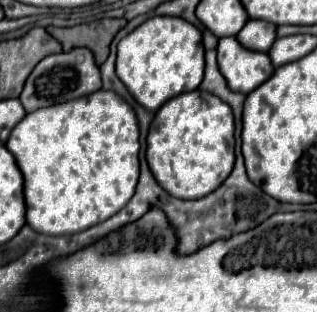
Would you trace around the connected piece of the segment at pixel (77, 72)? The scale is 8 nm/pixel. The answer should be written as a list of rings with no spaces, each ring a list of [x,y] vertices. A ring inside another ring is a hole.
[[[79,47],[67,53],[55,53],[55,55],[47,55],[45,59],[41,59],[31,71],[31,75],[27,77],[19,101],[23,103],[25,111],[31,113],[41,107],[51,107],[57,103],[65,103],[77,97],[91,95],[99,89],[101,89],[101,75],[99,75],[99,67],[93,61],[93,53],[85,47]]]

